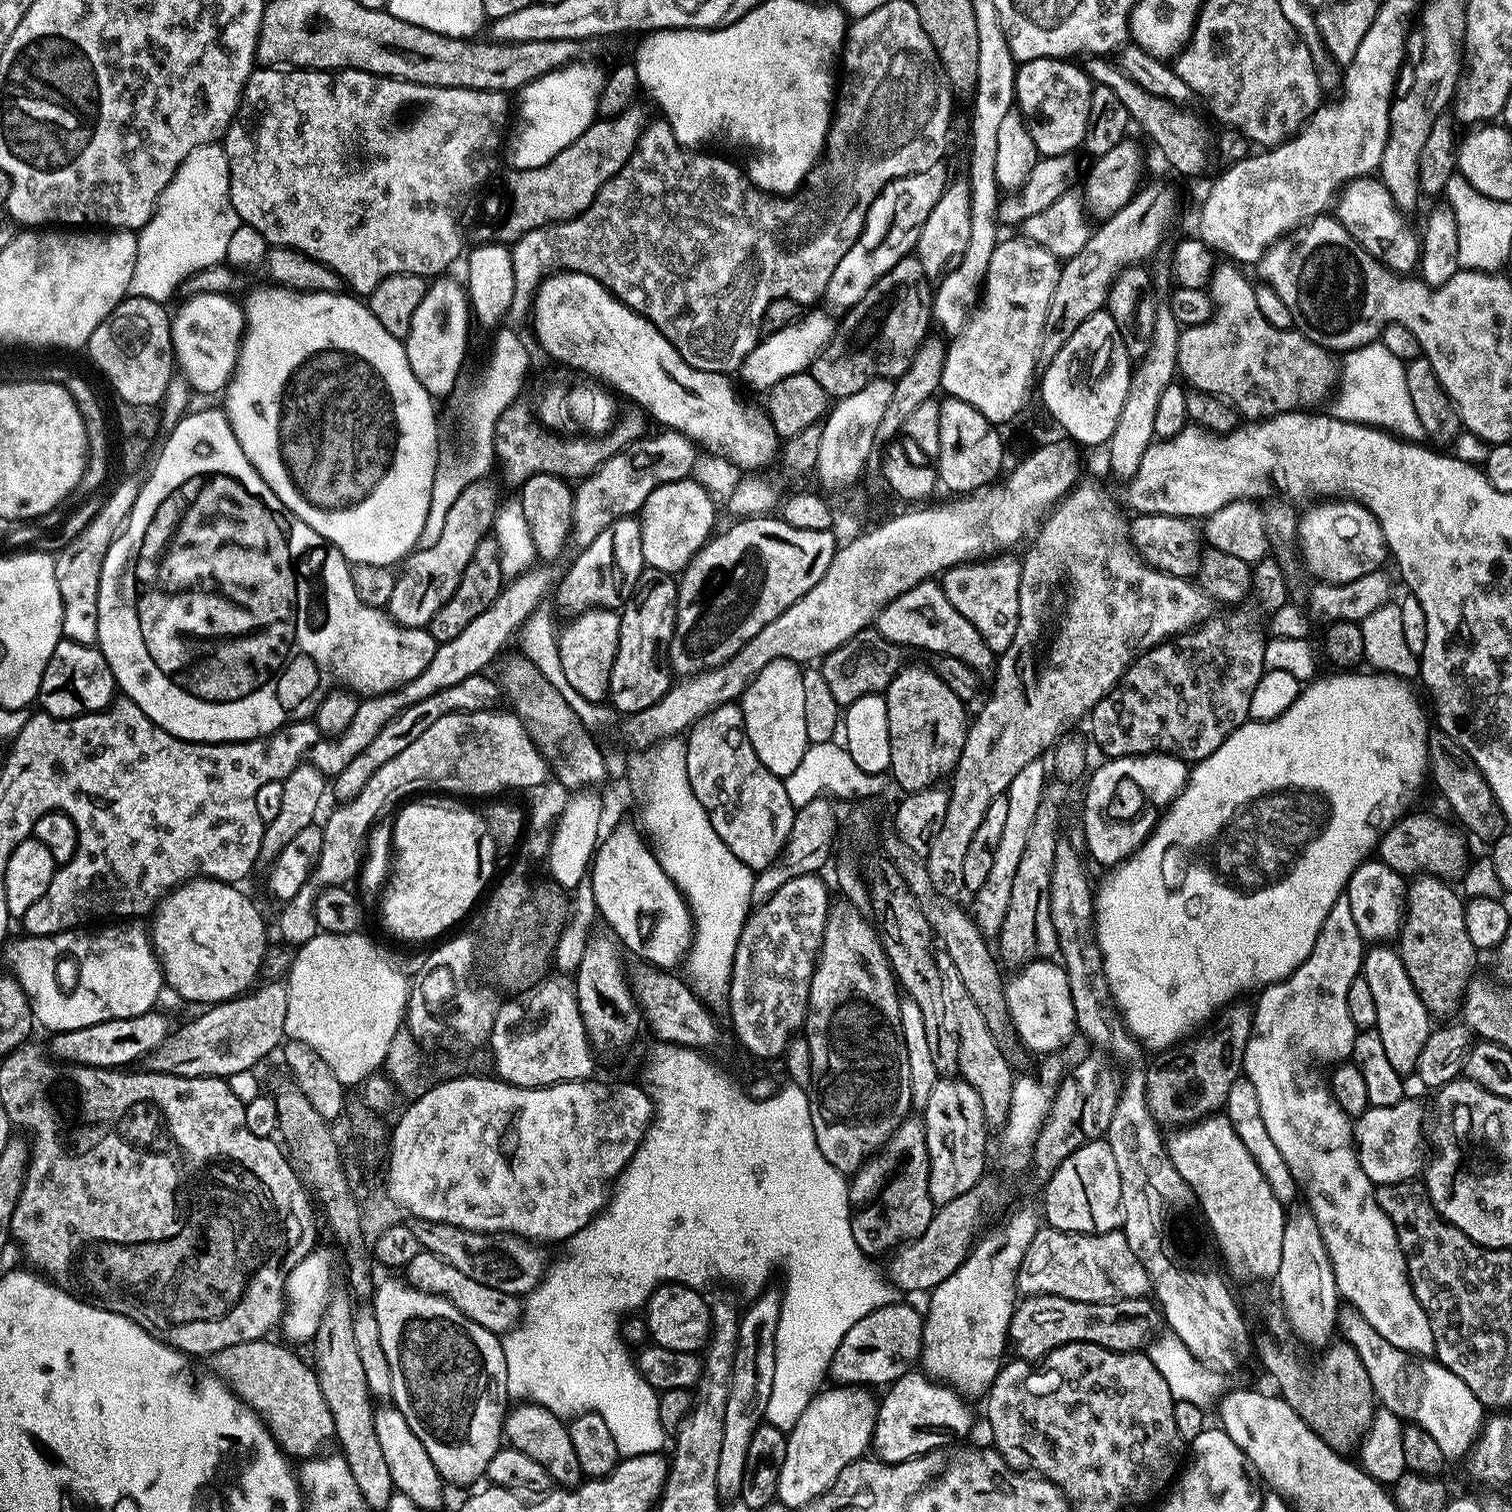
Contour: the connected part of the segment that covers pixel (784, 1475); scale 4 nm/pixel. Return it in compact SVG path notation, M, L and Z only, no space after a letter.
M838 1386L836 1390L828 1390L822 1394L817 1393L809 1402L806 1410L802 1412L798 1422L787 1433L786 1460L779 1471L778 1488L776 1490L777 1501L784 1505L785 1509L802 1510L813 1501L819 1499L822 1493L831 1488L838 1474L856 1460L865 1457L866 1450L871 1447L873 1430L876 1424L877 1407L868 1404L867 1398L862 1394L856 1394L854 1390Z

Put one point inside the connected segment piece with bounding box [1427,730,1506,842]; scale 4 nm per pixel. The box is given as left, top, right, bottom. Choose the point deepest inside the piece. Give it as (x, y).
(1457, 777)

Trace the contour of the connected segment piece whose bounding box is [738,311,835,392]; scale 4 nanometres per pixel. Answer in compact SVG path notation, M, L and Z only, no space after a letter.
M823 311L820 312L805 313L790 326L759 339L754 350L740 364L739 376L750 385L766 392L784 378L807 371L835 332L835 325L828 322L829 317Z

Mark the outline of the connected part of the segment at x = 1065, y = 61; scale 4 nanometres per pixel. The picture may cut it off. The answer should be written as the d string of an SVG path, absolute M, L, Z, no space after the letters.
M1034 58L1016 70L1015 107L1024 117L1026 130L1030 130L1041 157L1068 156L1084 142L1094 85L1083 67L1072 63L1068 58Z

